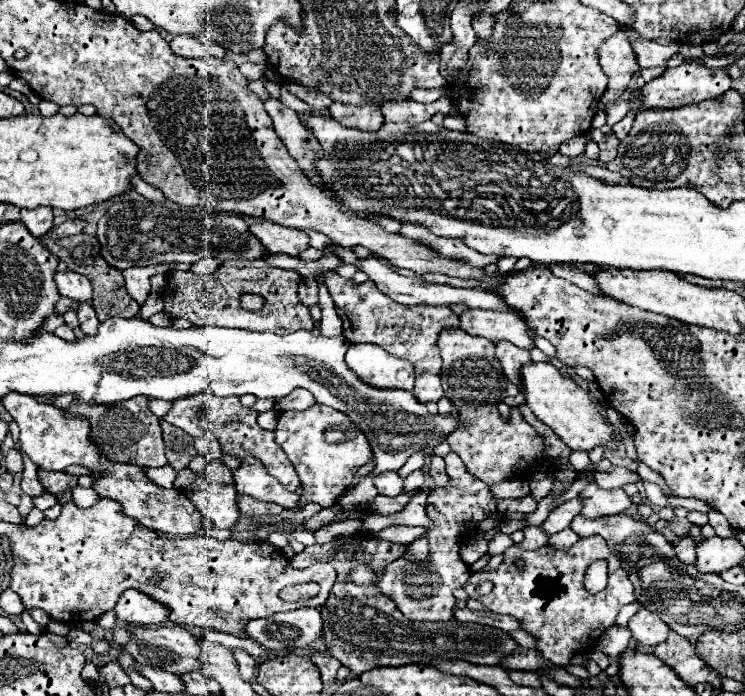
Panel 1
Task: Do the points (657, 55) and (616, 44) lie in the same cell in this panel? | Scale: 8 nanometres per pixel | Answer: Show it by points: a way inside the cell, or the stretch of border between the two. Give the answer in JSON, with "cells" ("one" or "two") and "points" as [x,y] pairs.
{"cells":"two","points":[[619,31],[625,31],[628,40],[631,42],[633,53],[635,53],[636,55],[636,60],[638,61],[640,70]]}

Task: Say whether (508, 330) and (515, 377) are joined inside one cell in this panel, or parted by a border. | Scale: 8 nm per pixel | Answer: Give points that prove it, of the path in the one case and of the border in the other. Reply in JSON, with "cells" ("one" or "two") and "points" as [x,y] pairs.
{"cells":"two","points":[[495,345],[498,342],[506,341],[510,342],[510,344],[513,344],[514,346],[518,346],[518,348],[530,351]]}

